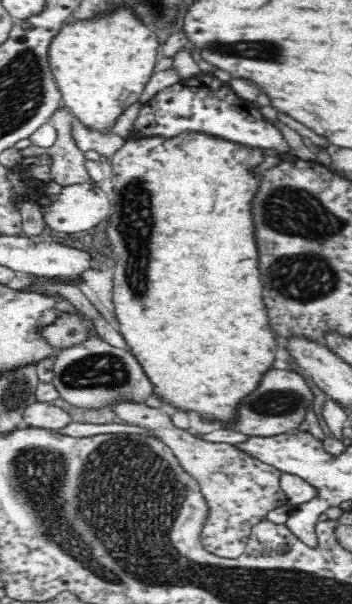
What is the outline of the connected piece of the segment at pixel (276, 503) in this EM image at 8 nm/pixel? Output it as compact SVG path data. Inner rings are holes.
M117 398L109 405L125 422L156 434L174 452L181 467L197 481L209 509L201 532L201 543L206 552L219 558L239 558L250 543L253 526L265 519L267 512L287 503L279 482L282 472L277 468L254 459L233 445L207 442L180 429L173 425L169 409L151 407L145 400L137 402L132 398Z

